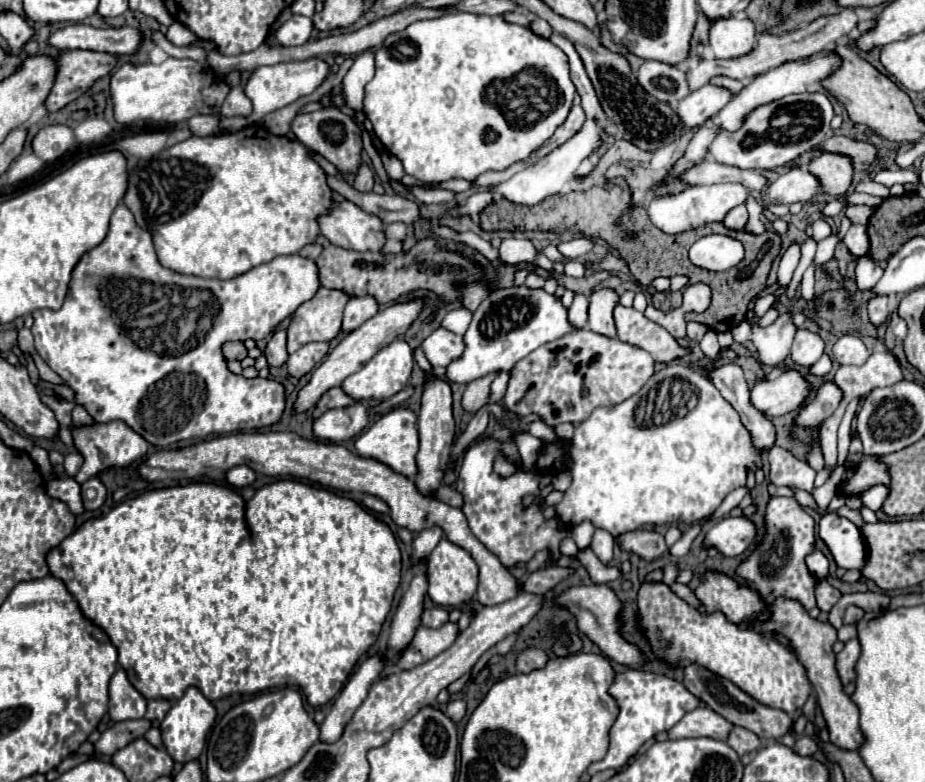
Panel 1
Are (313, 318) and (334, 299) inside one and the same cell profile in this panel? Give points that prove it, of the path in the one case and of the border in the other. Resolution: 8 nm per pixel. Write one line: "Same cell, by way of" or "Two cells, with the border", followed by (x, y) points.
Same cell, by way of (325, 308)

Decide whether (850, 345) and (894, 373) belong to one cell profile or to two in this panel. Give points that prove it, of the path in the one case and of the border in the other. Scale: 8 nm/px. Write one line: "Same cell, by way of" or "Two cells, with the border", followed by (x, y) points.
Two cells, with the border (837, 366), (860, 366), (861, 364), (867, 362), (872, 352)

